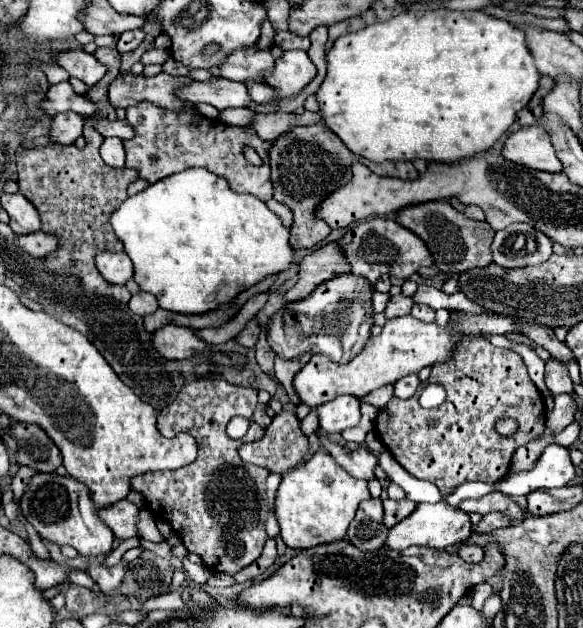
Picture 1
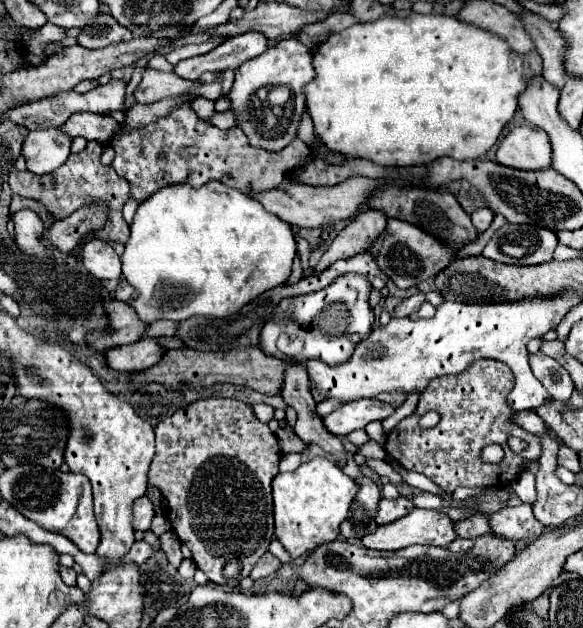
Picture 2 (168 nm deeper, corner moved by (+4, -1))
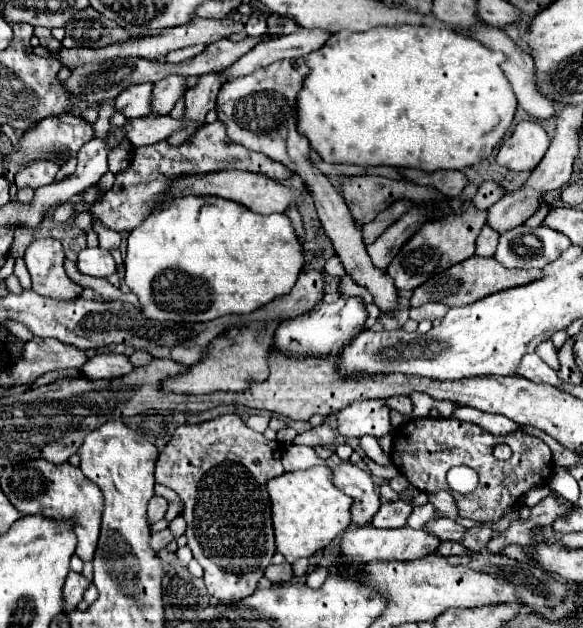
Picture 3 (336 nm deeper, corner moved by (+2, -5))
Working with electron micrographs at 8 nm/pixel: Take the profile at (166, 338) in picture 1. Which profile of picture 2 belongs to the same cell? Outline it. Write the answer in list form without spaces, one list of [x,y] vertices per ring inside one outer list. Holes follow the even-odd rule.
[[[144,337],[132,345],[108,349],[108,365],[118,371],[144,371],[156,365],[166,353],[166,347],[158,337]]]

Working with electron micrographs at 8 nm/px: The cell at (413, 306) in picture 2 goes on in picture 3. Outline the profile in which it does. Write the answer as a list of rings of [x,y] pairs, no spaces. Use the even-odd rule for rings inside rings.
[[[426,303],[422,307],[410,309],[410,319],[414,319],[414,321],[422,321],[422,319],[436,321],[436,319],[442,319],[446,313],[448,313],[446,305],[442,305],[442,303]]]

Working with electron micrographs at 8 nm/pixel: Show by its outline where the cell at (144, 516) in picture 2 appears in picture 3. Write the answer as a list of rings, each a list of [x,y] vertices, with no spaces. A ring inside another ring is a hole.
[[[154,495],[148,503],[148,521],[156,523],[158,519],[162,519],[166,515],[166,509],[168,509],[168,501],[160,495]]]

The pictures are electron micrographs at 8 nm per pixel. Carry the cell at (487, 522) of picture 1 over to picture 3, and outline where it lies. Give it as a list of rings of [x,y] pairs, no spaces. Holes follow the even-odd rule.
[[[444,517],[444,519],[432,519],[424,525],[424,531],[432,533],[438,539],[448,539],[448,541],[460,541],[464,535],[464,527],[458,525],[456,521]]]

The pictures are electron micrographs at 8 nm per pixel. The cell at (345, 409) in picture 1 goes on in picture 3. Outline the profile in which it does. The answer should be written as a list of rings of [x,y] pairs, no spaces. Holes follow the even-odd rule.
[[[362,399],[346,405],[338,413],[338,431],[342,437],[382,437],[392,431],[390,407],[384,399]]]

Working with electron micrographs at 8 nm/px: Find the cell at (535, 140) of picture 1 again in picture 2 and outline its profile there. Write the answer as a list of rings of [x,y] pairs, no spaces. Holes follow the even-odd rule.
[[[514,127],[498,145],[496,161],[506,167],[526,171],[548,169],[552,163],[550,139],[544,131],[536,127]]]

